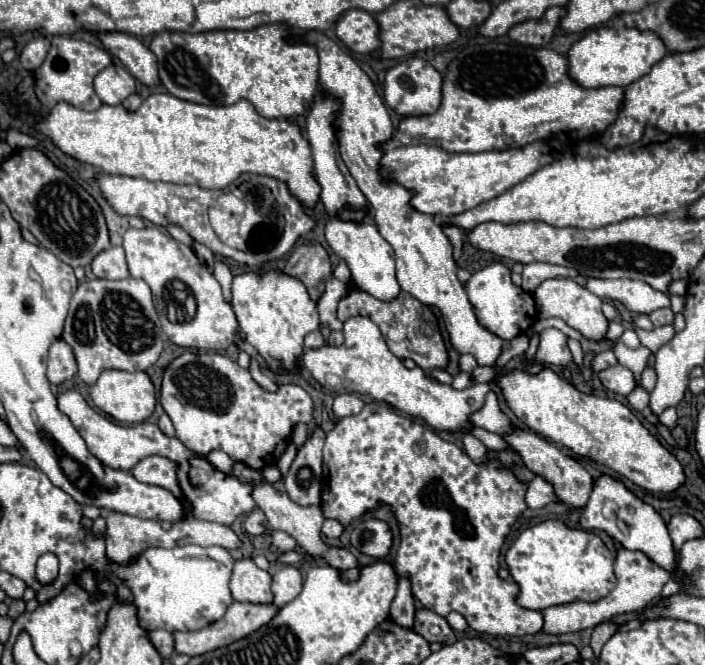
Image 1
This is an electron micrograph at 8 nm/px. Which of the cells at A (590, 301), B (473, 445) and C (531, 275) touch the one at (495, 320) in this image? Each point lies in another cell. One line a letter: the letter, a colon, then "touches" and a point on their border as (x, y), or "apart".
A: touches (535, 305)
B: apart
C: touches (525, 289)

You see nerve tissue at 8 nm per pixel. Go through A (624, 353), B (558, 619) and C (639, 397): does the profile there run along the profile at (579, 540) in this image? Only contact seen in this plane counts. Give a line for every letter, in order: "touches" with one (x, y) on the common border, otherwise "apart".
A: apart
B: touches (590, 601)
C: apart

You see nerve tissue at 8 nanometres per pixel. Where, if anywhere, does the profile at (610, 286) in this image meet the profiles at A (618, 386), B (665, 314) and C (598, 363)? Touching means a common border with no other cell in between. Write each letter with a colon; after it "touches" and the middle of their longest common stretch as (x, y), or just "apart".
A: apart
B: touches (658, 308)
C: apart

